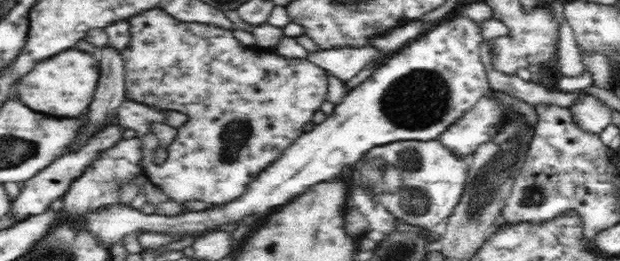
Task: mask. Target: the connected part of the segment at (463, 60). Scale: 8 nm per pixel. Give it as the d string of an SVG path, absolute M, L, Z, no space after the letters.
M460 16L433 27L425 35L411 41L409 45L404 45L394 54L388 54L385 61L375 69L371 76L346 93L343 102L336 105L331 116L323 123L316 125L311 133L301 135L290 149L283 152L283 155L270 168L265 169L255 179L255 183L251 183L248 190L233 203L202 212L191 210L189 213L177 217L147 215L130 208L129 205L115 206L93 216L90 219L90 228L109 245L119 242L125 235L133 232L190 231L191 234L202 232L212 226L243 220L246 215L269 214L272 210L287 205L310 187L340 179L345 167L354 167L359 159L363 159L363 156L375 147L397 141L407 141L407 139L417 139L417 141L437 139L447 130L447 127L455 124L463 113L471 109L489 88L487 74L485 74L483 63L479 58L479 47L483 42L485 40L481 34L479 22L475 22L467 16Z

